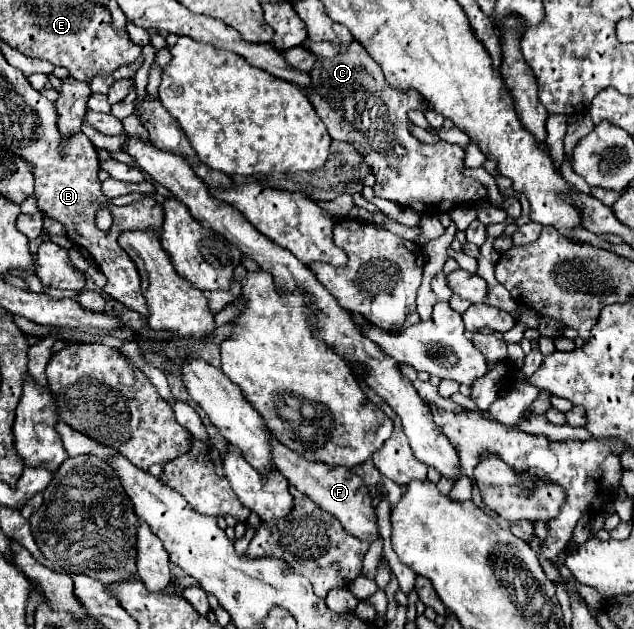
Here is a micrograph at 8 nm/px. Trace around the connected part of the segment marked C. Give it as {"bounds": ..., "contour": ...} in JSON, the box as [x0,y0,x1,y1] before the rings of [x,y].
{"bounds":[304,41,486,215],"contour":[[[352,41],[350,45],[326,45],[326,43],[306,43],[306,45],[318,57],[318,65],[314,65],[314,69],[310,71],[314,89],[304,89],[304,93],[308,95],[318,117],[326,125],[328,135],[336,141],[350,143],[356,149],[356,153],[362,155],[364,163],[370,167],[370,171],[376,177],[374,183],[376,197],[394,201],[402,207],[410,207],[420,215],[442,215],[456,205],[464,203],[476,205],[478,201],[486,199],[486,187],[480,181],[462,175],[464,149],[460,145],[448,141],[440,141],[440,145],[424,145],[410,135],[408,131],[410,121],[406,113],[411,110],[426,112],[431,106],[420,93],[394,91],[384,79],[380,65],[366,53],[366,49],[358,41]]]}

